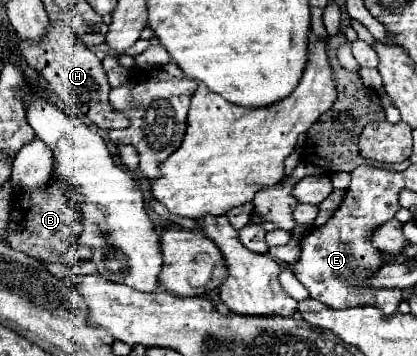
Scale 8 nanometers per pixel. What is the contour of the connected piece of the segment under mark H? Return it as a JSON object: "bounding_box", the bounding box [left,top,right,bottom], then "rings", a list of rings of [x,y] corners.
{"bounding_box":[20,21,130,129],"rings":[[[52,21],[50,33],[44,41],[40,43],[20,41],[20,51],[26,57],[28,65],[36,69],[48,81],[50,89],[64,101],[64,105],[82,109],[96,127],[124,129],[130,125],[130,119],[124,113],[114,113],[114,107],[110,107],[110,101],[108,101],[110,85],[100,59],[80,39],[76,39],[68,27]]]}

